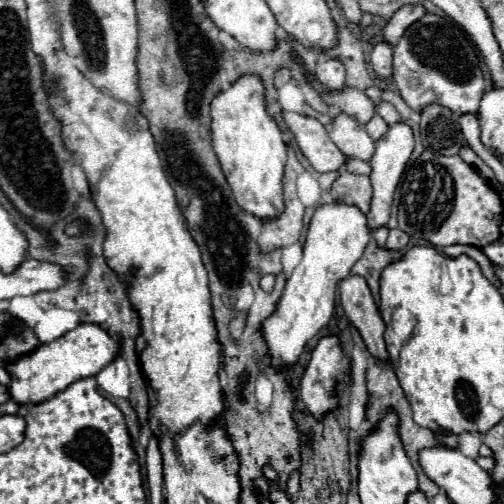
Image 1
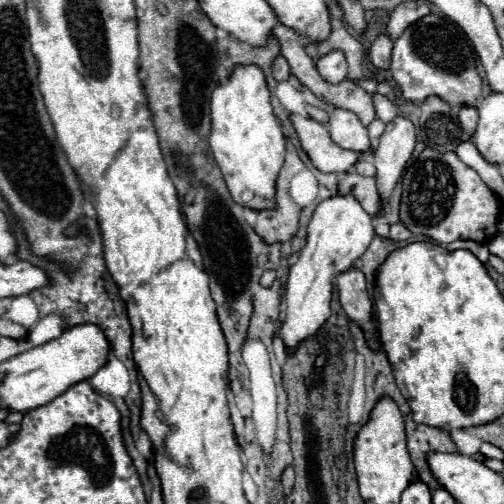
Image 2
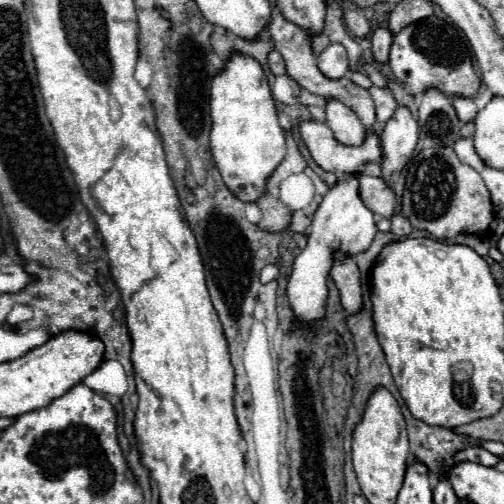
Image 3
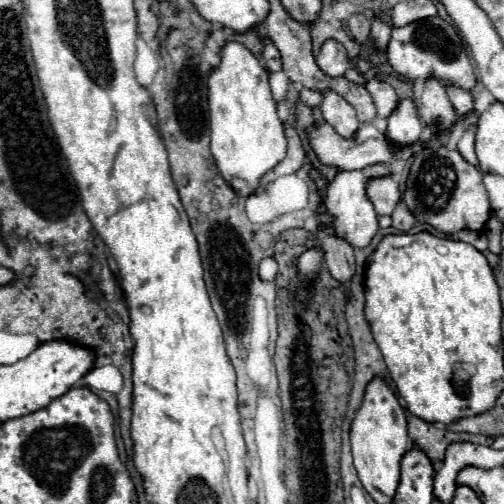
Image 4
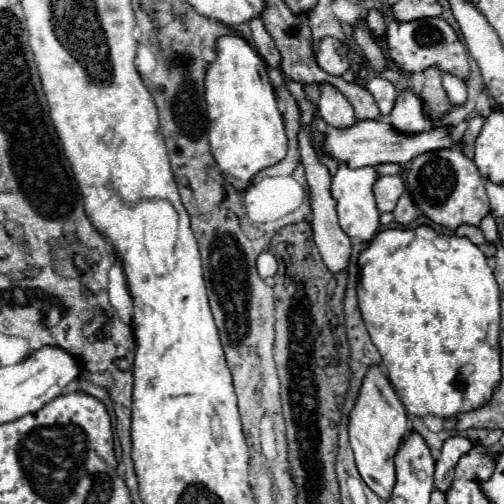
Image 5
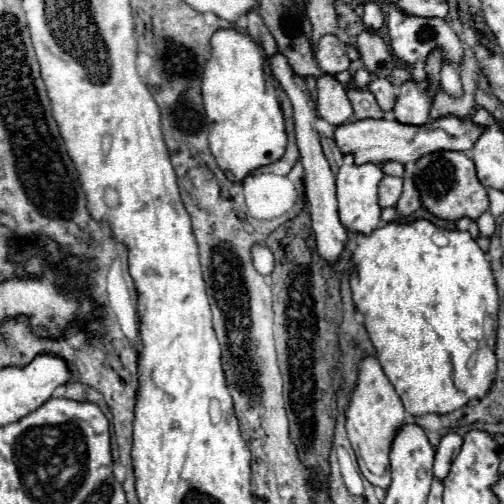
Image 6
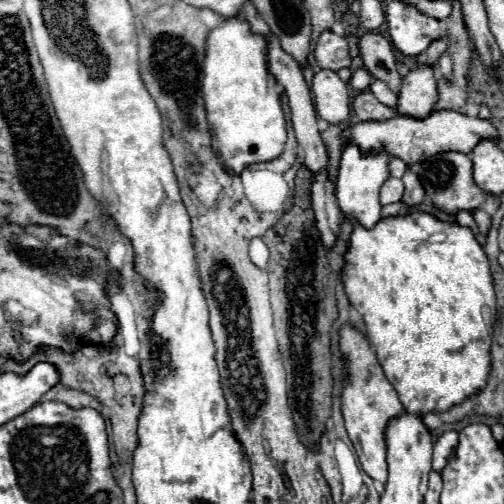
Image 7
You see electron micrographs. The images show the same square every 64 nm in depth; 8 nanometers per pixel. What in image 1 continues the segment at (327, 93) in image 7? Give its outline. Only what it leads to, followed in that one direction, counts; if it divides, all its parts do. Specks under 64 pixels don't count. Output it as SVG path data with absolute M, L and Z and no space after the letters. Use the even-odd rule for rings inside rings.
M340 112L330 124L330 138L346 158L358 158L368 162L374 156L374 140L368 136L366 128L358 124L352 116Z

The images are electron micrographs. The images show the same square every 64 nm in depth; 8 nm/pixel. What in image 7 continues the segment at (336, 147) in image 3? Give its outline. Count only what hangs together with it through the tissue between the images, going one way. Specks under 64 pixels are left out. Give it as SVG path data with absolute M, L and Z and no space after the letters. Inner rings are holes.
M440 110L432 112L424 120L416 120L410 116L394 116L390 120L368 120L360 124L350 124L348 128L342 130L342 138L348 144L356 144L362 152L388 152L390 156L396 156L404 160L408 166L416 162L428 160L428 156L456 150L456 152L472 152L474 146L482 138L498 138L498 130L492 126L490 120L480 120L480 118L470 118L452 110Z

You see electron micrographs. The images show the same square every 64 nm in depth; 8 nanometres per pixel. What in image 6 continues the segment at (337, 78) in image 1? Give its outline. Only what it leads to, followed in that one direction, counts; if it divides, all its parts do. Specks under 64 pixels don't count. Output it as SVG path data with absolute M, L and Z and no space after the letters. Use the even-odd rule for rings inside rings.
M332 34L320 38L316 46L316 60L318 60L318 66L332 76L348 70L350 66L350 60L346 56L346 44Z

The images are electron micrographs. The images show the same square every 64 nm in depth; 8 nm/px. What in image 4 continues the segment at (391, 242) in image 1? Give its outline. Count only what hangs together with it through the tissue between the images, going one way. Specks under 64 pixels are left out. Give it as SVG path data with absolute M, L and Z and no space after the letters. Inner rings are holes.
M400 202L392 214L392 226L398 230L398 232L408 232L412 226L414 226L414 216L412 212L404 206L404 202Z

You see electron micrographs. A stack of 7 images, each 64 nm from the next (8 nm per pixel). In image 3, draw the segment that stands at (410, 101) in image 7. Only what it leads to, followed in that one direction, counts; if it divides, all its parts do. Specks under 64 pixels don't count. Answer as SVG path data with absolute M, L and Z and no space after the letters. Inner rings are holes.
M398 108L394 116L386 122L384 132L380 136L382 158L378 164L382 170L382 180L394 184L398 172L412 156L416 142L418 142L418 122L412 118L408 108Z

